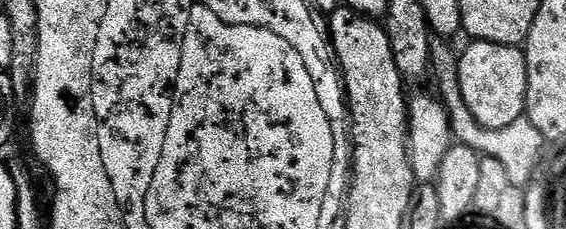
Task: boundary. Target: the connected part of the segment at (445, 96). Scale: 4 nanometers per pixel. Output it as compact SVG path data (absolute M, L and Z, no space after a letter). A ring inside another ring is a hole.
M436 34L431 35L431 54L429 55L429 66L432 79L437 79L436 95L445 107L445 113L449 119L449 131L452 139L463 146L471 146L471 150L480 152L482 157L490 156L503 165L507 170L507 178L514 189L524 189L534 174L539 171L542 163L547 142L535 126L531 126L528 118L522 118L511 122L511 126L503 126L503 130L491 130L479 126L475 122L475 114L467 110L467 102L463 102L463 94L459 90L459 52L453 49L448 39Z

